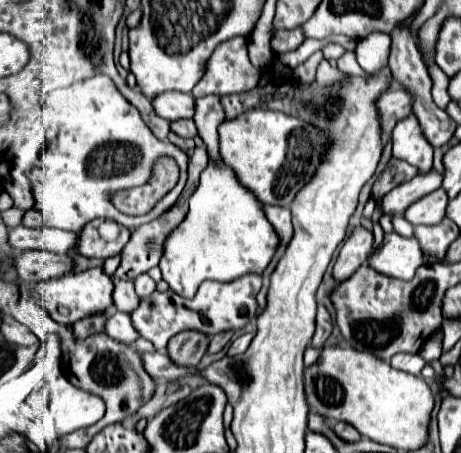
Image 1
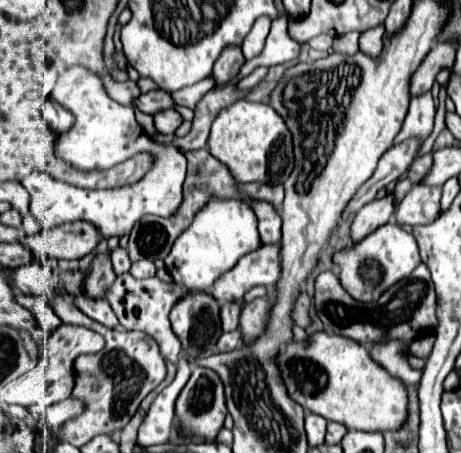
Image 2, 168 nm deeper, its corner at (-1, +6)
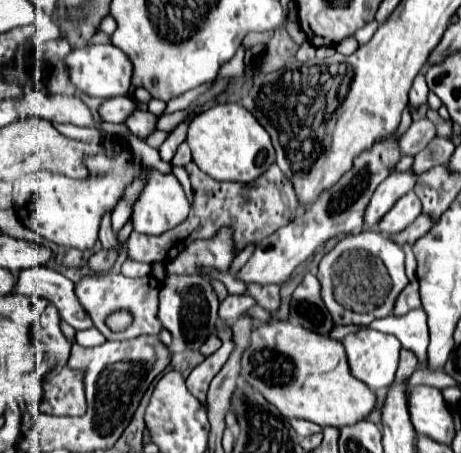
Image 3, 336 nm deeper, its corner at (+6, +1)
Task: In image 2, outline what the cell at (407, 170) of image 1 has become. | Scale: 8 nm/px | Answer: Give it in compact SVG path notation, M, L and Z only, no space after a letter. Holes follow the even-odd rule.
M432 154L416 156L414 162L410 164L410 170L408 170L408 176L406 178L412 180L412 182L420 182L426 176L426 172L428 172L430 166L432 166Z

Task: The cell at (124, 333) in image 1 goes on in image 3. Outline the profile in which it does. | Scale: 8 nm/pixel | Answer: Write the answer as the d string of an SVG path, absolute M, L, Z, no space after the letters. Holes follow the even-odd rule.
M29 267L15 273L15 293L23 295L41 295L49 297L49 301L59 309L61 319L69 323L73 329L89 329L93 327L91 319L87 317L85 309L81 309L75 293L75 283L71 283L61 273L49 269L49 267Z

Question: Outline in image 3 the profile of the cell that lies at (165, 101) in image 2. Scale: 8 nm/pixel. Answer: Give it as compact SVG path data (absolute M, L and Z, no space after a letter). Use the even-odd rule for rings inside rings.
M113 97L101 103L99 117L105 123L123 123L129 113L135 111L135 103L129 97Z

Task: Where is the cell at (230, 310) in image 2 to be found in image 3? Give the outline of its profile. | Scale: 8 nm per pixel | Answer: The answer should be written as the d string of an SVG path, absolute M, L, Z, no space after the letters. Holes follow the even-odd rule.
M243 293L243 295L227 295L219 307L219 317L221 321L229 323L229 319L235 319L235 317L241 317L249 307L253 307L257 301L249 295L249 293Z

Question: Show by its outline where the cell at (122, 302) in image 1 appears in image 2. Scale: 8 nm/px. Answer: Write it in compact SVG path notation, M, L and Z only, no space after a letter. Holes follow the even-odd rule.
M116 248L112 252L112 268L116 274L126 274L130 270L130 260L128 260L128 252L122 248Z

